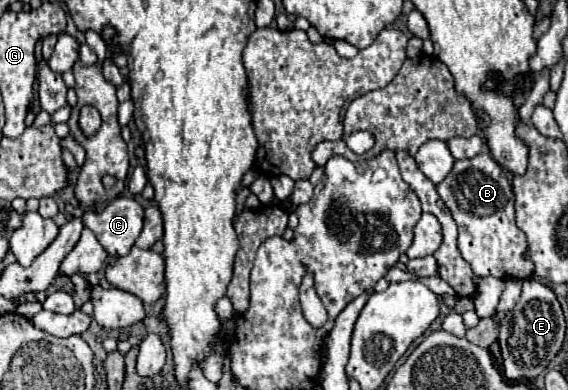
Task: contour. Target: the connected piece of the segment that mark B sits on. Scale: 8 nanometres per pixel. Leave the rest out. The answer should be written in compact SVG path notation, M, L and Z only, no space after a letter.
M487 147L473 159L459 159L455 161L451 173L437 185L439 197L449 207L457 227L459 227L459 253L463 259L471 265L473 273L477 277L517 277L517 279L529 279L533 275L533 261L527 259L527 239L523 237L523 231L515 225L515 193L511 189L511 177L505 173L489 155Z

